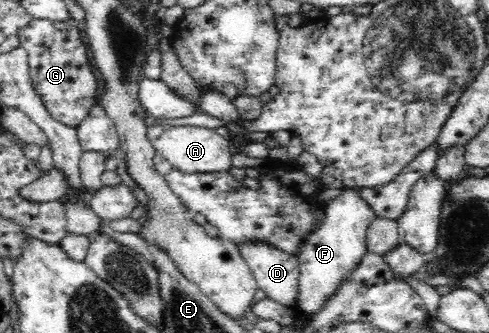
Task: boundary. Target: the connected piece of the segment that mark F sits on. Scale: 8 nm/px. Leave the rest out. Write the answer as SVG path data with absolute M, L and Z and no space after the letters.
M342 188L341 193L326 203L323 210L324 217L318 229L310 234L297 255L300 267L295 309L306 314L319 313L338 285L358 267L368 251L366 231L377 218L373 209L362 199L361 193L352 188Z

